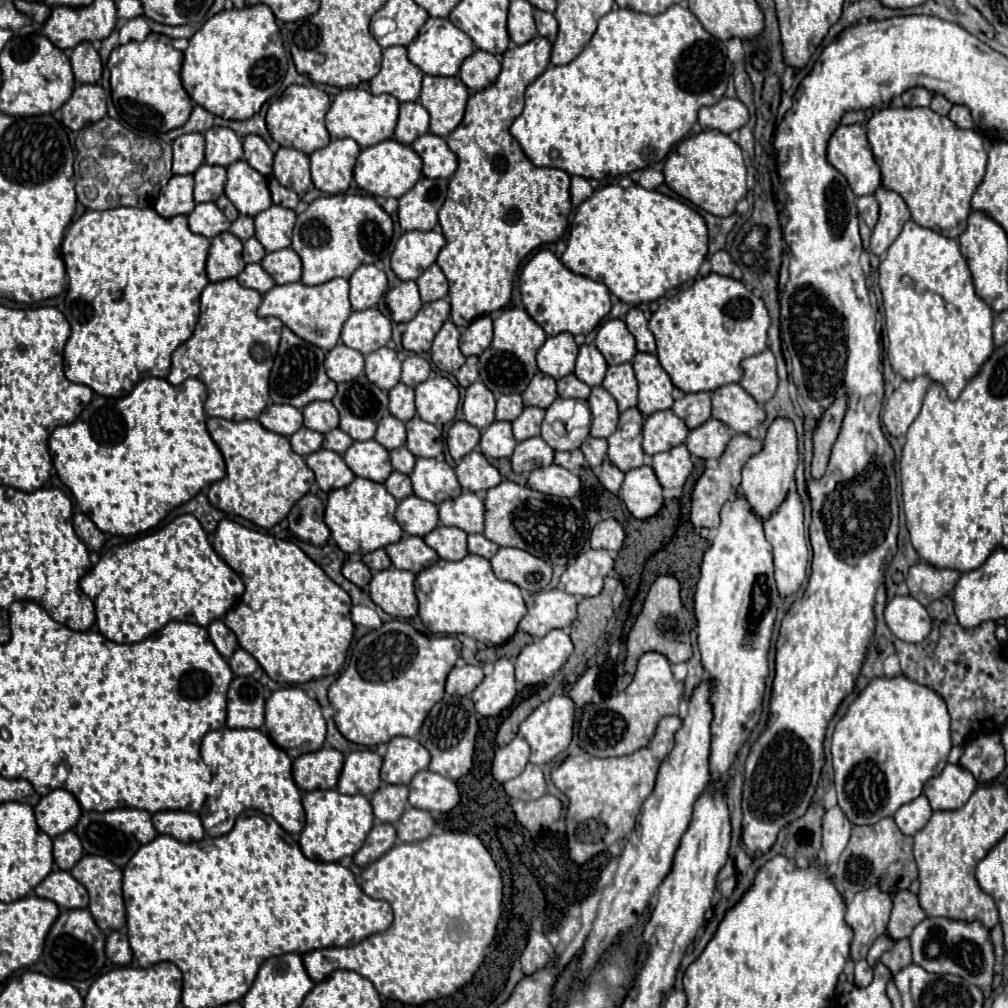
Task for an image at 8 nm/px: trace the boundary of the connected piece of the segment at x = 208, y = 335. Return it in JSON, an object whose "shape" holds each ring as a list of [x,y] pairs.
{"shape":[[[236,278],[208,284],[200,300],[200,318],[194,334],[180,344],[172,354],[170,384],[176,378],[196,376],[208,388],[208,400],[204,410],[208,416],[220,416],[226,420],[250,420],[258,418],[268,406],[268,378],[274,362],[274,354],[280,342],[282,322],[278,318],[258,318],[256,310],[262,296],[244,288]]]}

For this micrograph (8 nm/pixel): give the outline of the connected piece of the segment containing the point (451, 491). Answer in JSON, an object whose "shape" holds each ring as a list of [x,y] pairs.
{"shape":[[[418,458],[410,478],[412,478],[414,494],[436,505],[462,494],[462,488],[458,484],[454,470],[444,460]]]}

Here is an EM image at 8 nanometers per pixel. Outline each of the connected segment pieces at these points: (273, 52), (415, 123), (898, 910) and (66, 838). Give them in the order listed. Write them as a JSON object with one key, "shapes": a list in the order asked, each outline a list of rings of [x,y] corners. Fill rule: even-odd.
{"shapes":[[[[256,4],[212,16],[190,38],[180,78],[190,98],[208,112],[226,120],[248,120],[278,92],[286,76],[286,64],[276,18],[266,4]]],[[[420,102],[400,104],[400,120],[396,126],[396,140],[402,144],[412,144],[418,136],[428,132],[428,110]]],[[[900,890],[894,894],[894,908],[888,922],[888,936],[892,940],[908,938],[914,930],[914,924],[920,924],[926,918],[926,912],[918,904],[918,896],[910,890]]],[[[72,830],[54,838],[54,862],[60,870],[70,870],[82,858],[82,854],[80,838]]]]}

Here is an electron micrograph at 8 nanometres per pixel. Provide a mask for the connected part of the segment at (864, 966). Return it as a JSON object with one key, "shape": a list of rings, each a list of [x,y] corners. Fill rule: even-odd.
{"shape":[[[866,960],[854,962],[854,982],[856,986],[868,986],[872,982],[872,968]]]}

